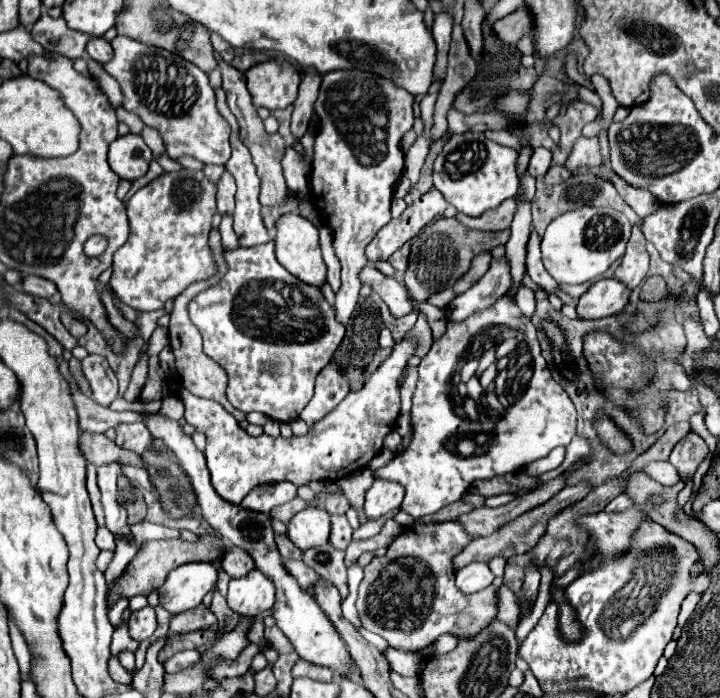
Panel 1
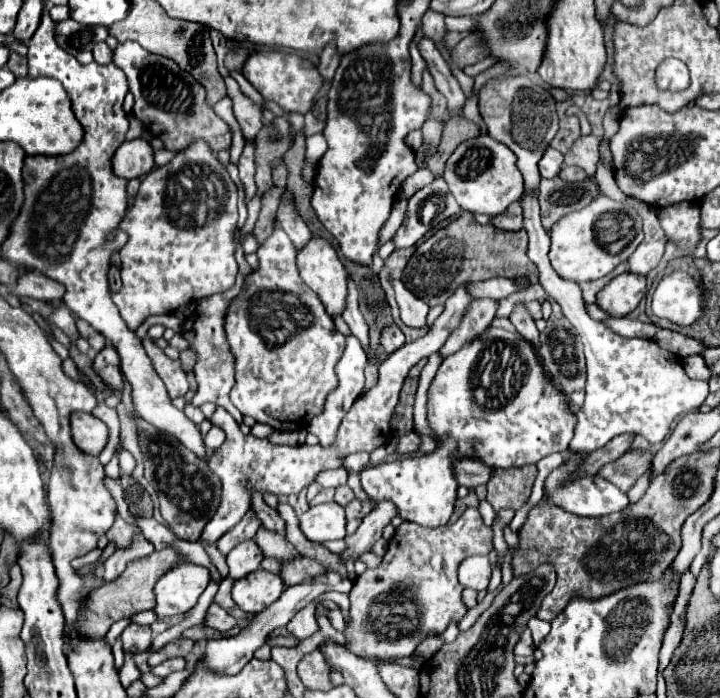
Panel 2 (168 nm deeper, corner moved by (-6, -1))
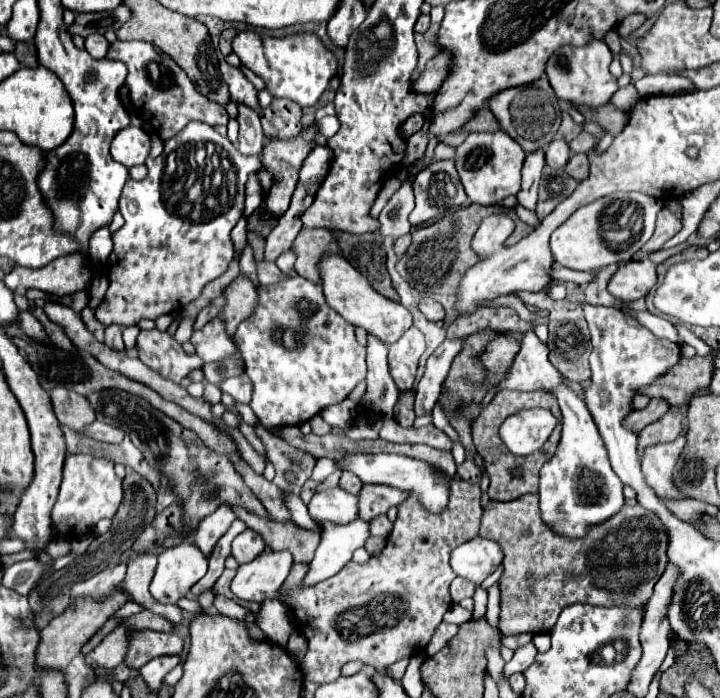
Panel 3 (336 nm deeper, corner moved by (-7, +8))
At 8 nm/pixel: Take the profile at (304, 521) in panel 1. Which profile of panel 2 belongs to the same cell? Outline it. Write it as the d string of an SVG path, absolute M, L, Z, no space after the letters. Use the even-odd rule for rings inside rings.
M334 501L310 507L300 517L300 529L312 543L342 539L346 535L344 525L346 525L344 509Z

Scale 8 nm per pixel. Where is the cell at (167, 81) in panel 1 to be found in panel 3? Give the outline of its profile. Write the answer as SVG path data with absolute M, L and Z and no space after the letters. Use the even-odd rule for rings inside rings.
M113 42L107 52L109 60L119 60L127 66L125 84L129 88L131 102L135 110L139 110L139 118L145 120L163 140L179 134L189 122L199 120L209 126L227 124L227 112L217 102L211 102L203 94L197 92L187 74L171 62L171 58L159 52L151 42Z

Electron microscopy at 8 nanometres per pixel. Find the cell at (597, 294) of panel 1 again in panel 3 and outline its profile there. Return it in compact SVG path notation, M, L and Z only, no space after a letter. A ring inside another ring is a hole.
M649 258L621 264L609 282L609 292L621 302L645 298L647 292L657 284L655 268L657 266Z

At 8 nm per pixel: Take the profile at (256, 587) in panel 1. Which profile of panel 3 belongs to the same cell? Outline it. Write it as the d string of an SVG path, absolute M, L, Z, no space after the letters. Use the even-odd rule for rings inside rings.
M287 550L261 552L255 560L241 564L237 576L231 582L231 590L237 598L249 602L263 602L275 598L277 590L289 576L293 558Z

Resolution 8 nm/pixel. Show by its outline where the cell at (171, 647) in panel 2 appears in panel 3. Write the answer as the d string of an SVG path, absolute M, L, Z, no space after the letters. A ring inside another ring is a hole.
M135 630L129 634L129 648L123 664L129 668L141 668L151 658L165 654L181 654L183 640L177 632L155 632L155 630Z

